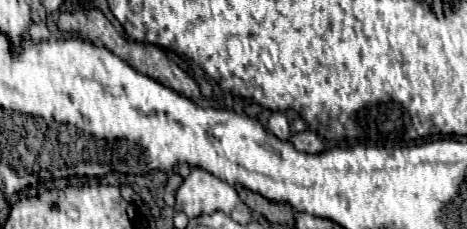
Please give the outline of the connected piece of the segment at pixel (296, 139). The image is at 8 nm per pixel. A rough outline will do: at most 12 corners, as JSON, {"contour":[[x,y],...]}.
{"contour":[[304,130],[290,140],[300,152],[324,150],[316,132]]}

